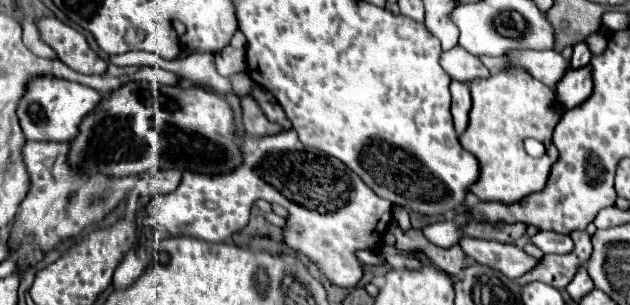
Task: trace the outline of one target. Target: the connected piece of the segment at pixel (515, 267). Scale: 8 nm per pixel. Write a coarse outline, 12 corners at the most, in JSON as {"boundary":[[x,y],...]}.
{"boundary":[[459,238],[473,262],[517,280],[539,260],[515,244]]}

